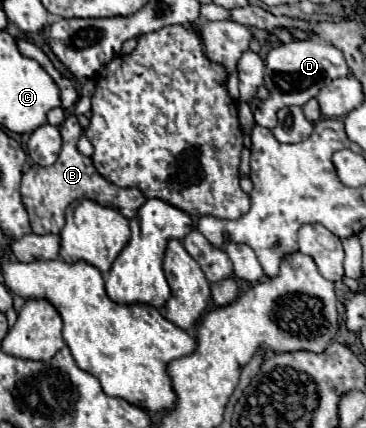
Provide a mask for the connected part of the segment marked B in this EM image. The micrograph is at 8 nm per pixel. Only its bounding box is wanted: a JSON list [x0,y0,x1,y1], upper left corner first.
[21,113,147,235]

